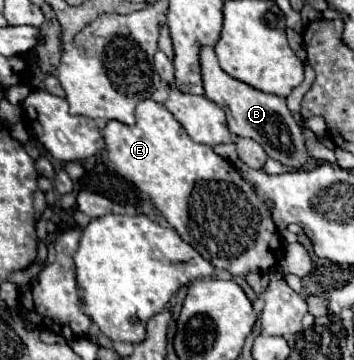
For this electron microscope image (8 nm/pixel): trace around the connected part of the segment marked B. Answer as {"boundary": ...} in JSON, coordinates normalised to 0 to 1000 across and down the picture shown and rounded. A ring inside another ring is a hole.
{"boundary":[[[568,133],[568,206],[573,206],[573,233],[579,233],[579,267],[630,300],[641,322],[641,350],[658,372],[715,383],[720,394],[743,406],[760,439],[794,450],[811,467],[856,472],[879,450],[879,433],[867,428],[856,361],[828,328],[799,272],[732,256],[698,239],[692,228],[653,217],[641,200],[624,194],[613,156],[596,133]]]}

